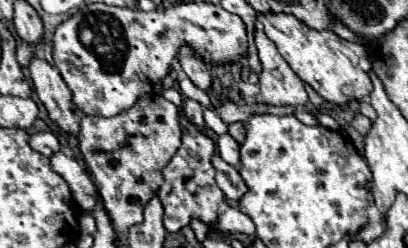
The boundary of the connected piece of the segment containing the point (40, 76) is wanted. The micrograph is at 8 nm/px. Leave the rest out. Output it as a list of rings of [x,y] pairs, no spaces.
[[[34,56],[28,70],[34,82],[34,90],[40,102],[46,106],[50,118],[62,130],[78,134],[78,122],[82,118],[82,112],[74,110],[74,104],[70,102],[70,90],[66,90],[66,84],[62,82],[56,66],[50,66],[44,58]]]

